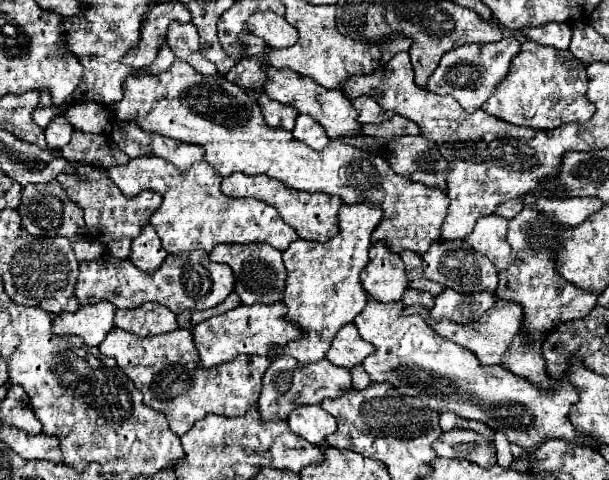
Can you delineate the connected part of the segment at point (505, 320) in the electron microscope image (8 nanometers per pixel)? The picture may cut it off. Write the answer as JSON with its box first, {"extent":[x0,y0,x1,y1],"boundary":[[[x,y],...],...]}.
{"extent":[403,299,523,365],"boundary":[[[497,299],[497,303],[489,311],[485,311],[475,323],[467,323],[467,325],[453,323],[449,319],[435,321],[435,319],[429,317],[429,309],[425,309],[425,307],[405,307],[403,311],[407,315],[421,315],[437,335],[441,335],[441,337],[445,337],[445,339],[449,339],[449,341],[453,341],[453,343],[469,349],[479,359],[481,365],[499,365],[501,363],[503,353],[511,345],[513,337],[521,331],[521,313],[523,313],[523,309],[519,305],[505,303],[501,299]]]}

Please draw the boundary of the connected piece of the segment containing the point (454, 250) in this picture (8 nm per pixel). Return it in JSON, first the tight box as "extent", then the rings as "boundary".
{"extent":[421,241,497,293],"boundary":[[[437,241],[433,243],[433,247],[429,247],[429,251],[425,251],[425,255],[421,255],[423,259],[423,269],[427,279],[443,283],[443,287],[455,289],[459,293],[475,293],[475,291],[495,291],[497,289],[497,269],[495,265],[481,253],[473,251],[467,243],[463,241]]]}

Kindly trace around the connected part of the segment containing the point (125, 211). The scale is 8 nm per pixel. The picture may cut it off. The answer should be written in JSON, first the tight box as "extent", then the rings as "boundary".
{"extent":[57,163,161,245],"boundary":[[[75,163],[73,167],[79,177],[57,175],[57,181],[63,185],[71,201],[85,211],[85,225],[91,237],[103,245],[109,243],[111,239],[123,239],[123,237],[135,239],[141,233],[141,229],[149,225],[149,217],[153,215],[153,211],[161,205],[161,195],[157,195],[155,191],[141,191],[141,195],[127,197],[121,193],[121,189],[117,189],[117,185],[107,175],[101,175],[99,167],[83,163],[81,165]]]}

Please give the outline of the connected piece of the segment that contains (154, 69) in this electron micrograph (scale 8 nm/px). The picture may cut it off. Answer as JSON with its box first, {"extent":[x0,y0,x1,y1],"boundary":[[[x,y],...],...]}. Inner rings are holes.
{"extent":[141,51,175,73],"boundary":[[[167,51],[167,53],[157,53],[155,63],[153,63],[151,67],[147,67],[147,69],[141,69],[141,71],[147,71],[147,73],[159,73],[159,71],[167,71],[167,69],[171,67],[173,59],[175,59],[175,55],[173,55],[171,51]]]}

